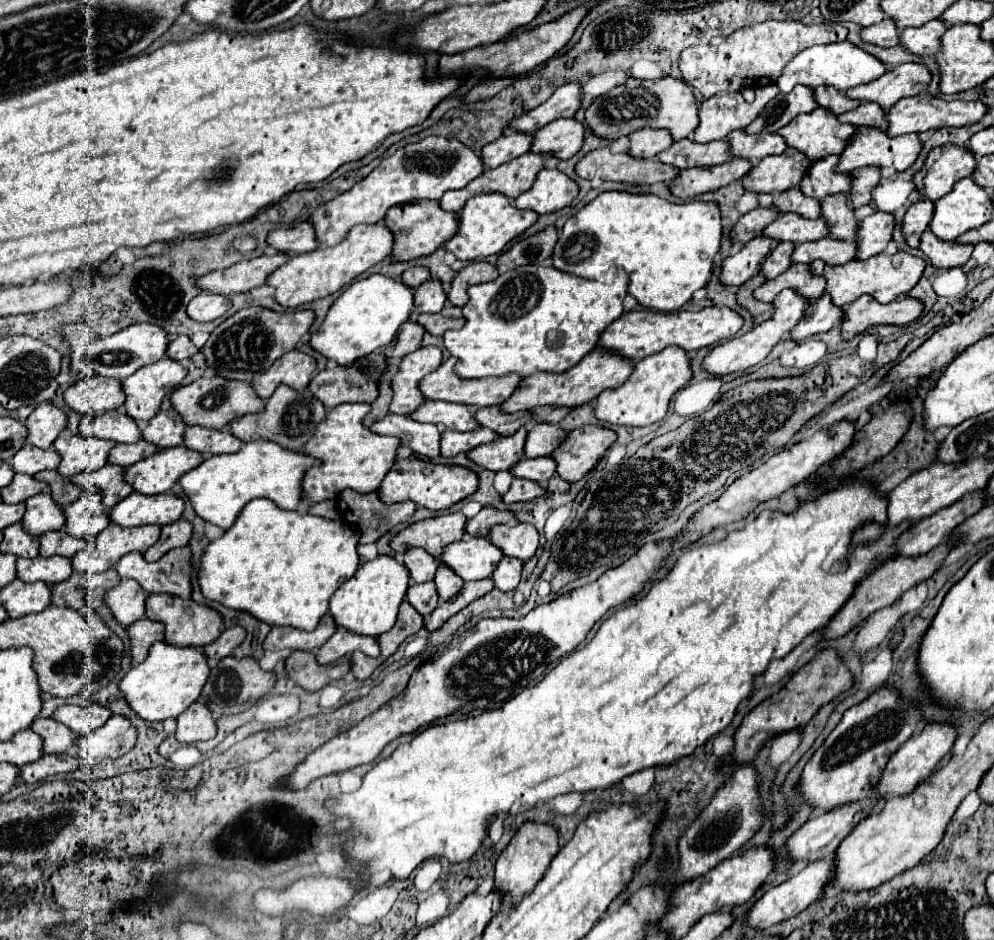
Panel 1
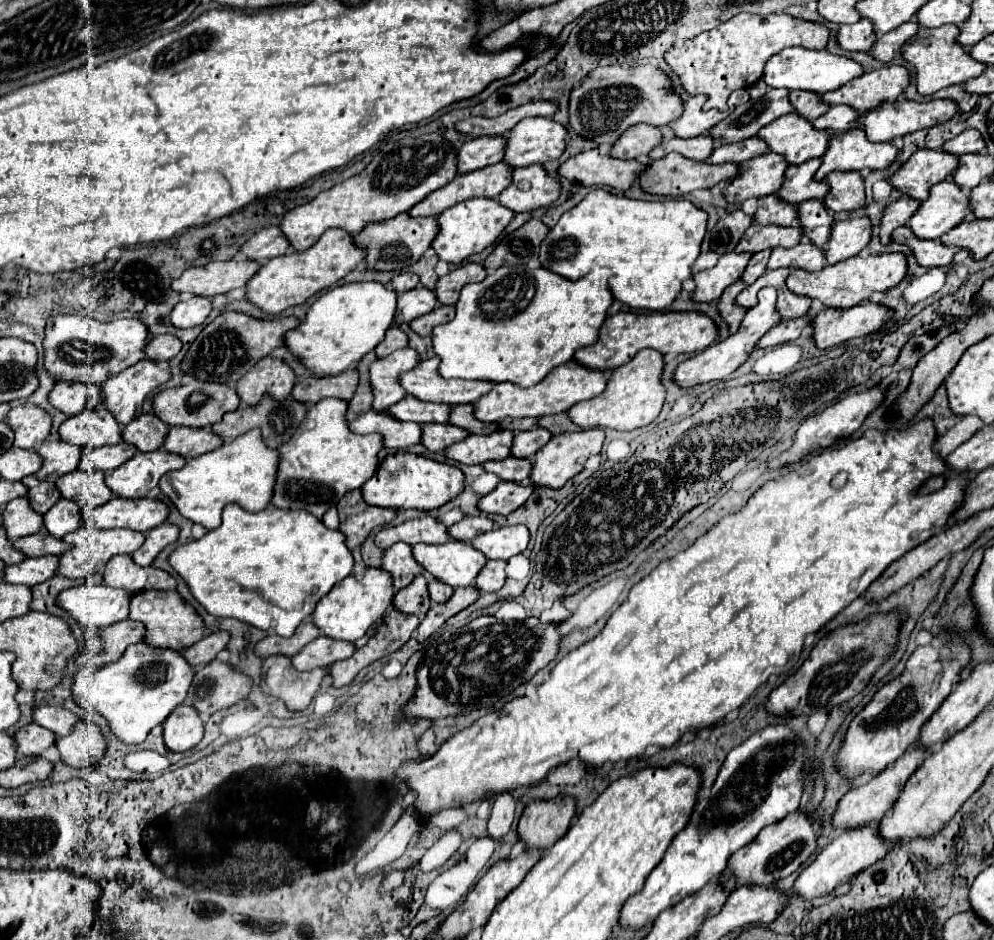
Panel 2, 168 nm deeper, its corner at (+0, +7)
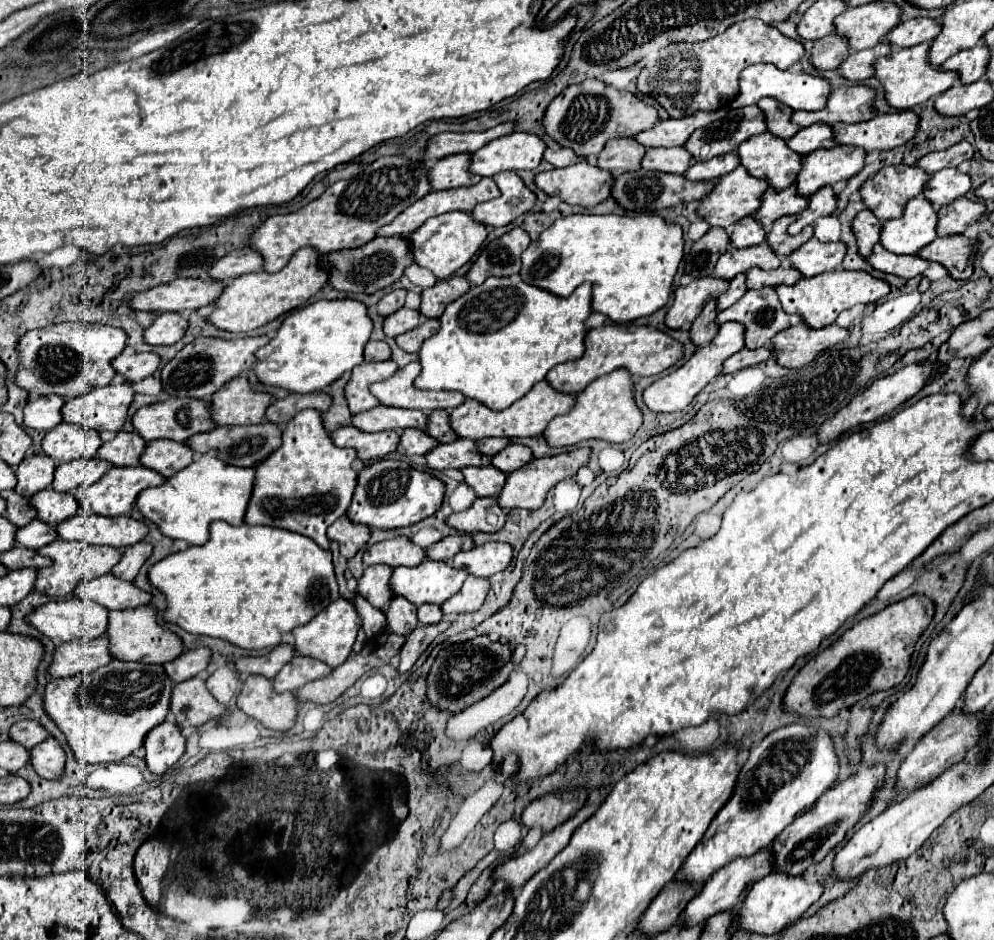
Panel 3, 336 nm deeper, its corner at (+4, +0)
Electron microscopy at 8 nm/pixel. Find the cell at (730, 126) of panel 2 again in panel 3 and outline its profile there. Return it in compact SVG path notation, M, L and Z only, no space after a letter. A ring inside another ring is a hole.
M746 105L732 109L724 121L714 121L706 127L700 127L686 141L686 149L694 159L712 159L716 155L732 153L748 137L766 131L766 115L756 105Z

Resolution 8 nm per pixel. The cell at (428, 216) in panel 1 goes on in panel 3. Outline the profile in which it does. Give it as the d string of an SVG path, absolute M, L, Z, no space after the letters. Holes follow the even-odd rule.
M374 237L370 243L358 249L342 249L326 255L326 263L330 267L330 285L348 293L374 293L382 287L392 285L402 277L404 269L414 263L410 243L406 237Z

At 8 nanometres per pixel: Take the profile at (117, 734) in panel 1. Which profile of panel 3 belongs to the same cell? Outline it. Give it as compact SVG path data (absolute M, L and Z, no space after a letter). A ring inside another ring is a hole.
M48 737L44 743L32 749L30 763L38 771L40 777L46 779L60 779L66 765L66 751L60 747L60 741Z

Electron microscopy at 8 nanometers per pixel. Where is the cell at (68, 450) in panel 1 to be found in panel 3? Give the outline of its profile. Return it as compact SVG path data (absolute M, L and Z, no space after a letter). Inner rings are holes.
M28 455L16 469L18 475L16 491L26 497L32 497L34 493L52 485L54 471L56 471L56 461L50 459L48 455Z

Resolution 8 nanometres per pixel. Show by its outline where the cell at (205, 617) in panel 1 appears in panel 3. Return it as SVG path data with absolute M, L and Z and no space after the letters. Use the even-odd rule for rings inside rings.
M152 605L110 611L110 629L106 631L106 635L110 637L116 659L164 665L184 653L182 639L176 633L164 629L160 623L156 623L156 607Z

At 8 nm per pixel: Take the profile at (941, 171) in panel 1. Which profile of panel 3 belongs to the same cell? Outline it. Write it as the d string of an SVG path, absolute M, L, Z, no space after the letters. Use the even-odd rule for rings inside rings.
M884 167L862 185L860 195L882 221L898 219L906 203L922 193L928 179L930 175L920 167Z

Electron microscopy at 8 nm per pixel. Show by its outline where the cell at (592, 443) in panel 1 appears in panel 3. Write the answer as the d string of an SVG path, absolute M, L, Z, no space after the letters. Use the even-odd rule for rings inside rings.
M578 447L578 449L572 449L572 451L568 451L568 453L558 453L558 455L552 455L552 457L532 459L530 463L526 463L524 467L520 467L518 471L510 473L510 477L506 479L506 485L504 485L502 493L498 495L500 507L504 507L504 509L514 509L514 507L540 509L542 503L546 501L548 491L550 491L556 483L560 483L562 479L574 477L576 471L578 471L580 467L584 467L584 465L590 461L590 455L592 455L592 449L590 449L590 447Z

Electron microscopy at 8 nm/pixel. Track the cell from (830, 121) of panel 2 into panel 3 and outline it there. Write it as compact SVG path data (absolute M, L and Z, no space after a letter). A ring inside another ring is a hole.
M814 123L810 127L804 127L794 137L790 137L786 143L792 151L798 151L802 155L808 155L810 151L816 151L822 147L824 149L836 147L834 131L828 123Z

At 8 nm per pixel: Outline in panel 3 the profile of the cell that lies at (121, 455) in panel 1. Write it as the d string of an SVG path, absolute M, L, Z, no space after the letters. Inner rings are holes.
M76 459L70 463L62 463L56 467L54 473L54 487L56 491L74 491L80 485L94 485L108 469L112 469L112 463L104 459Z

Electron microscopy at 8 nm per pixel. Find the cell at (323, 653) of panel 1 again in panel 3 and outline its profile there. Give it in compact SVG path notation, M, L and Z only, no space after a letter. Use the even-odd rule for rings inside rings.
M296 655L288 665L282 667L282 671L274 677L274 691L298 691L302 685L320 679L324 675L330 675L334 669L320 659L312 659L306 655Z

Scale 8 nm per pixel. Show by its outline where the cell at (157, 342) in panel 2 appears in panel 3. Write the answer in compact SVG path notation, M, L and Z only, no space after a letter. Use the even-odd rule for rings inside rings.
M122 353L114 359L114 369L122 373L128 381L140 381L160 367L162 359L156 353Z

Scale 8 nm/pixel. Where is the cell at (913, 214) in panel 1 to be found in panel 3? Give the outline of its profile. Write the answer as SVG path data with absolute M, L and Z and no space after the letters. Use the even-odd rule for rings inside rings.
M864 209L856 215L854 219L854 233L858 239L858 251L864 257L870 257L870 251L874 247L874 243L878 243L880 239L880 231L882 231L882 223L876 215L872 215L870 209Z

